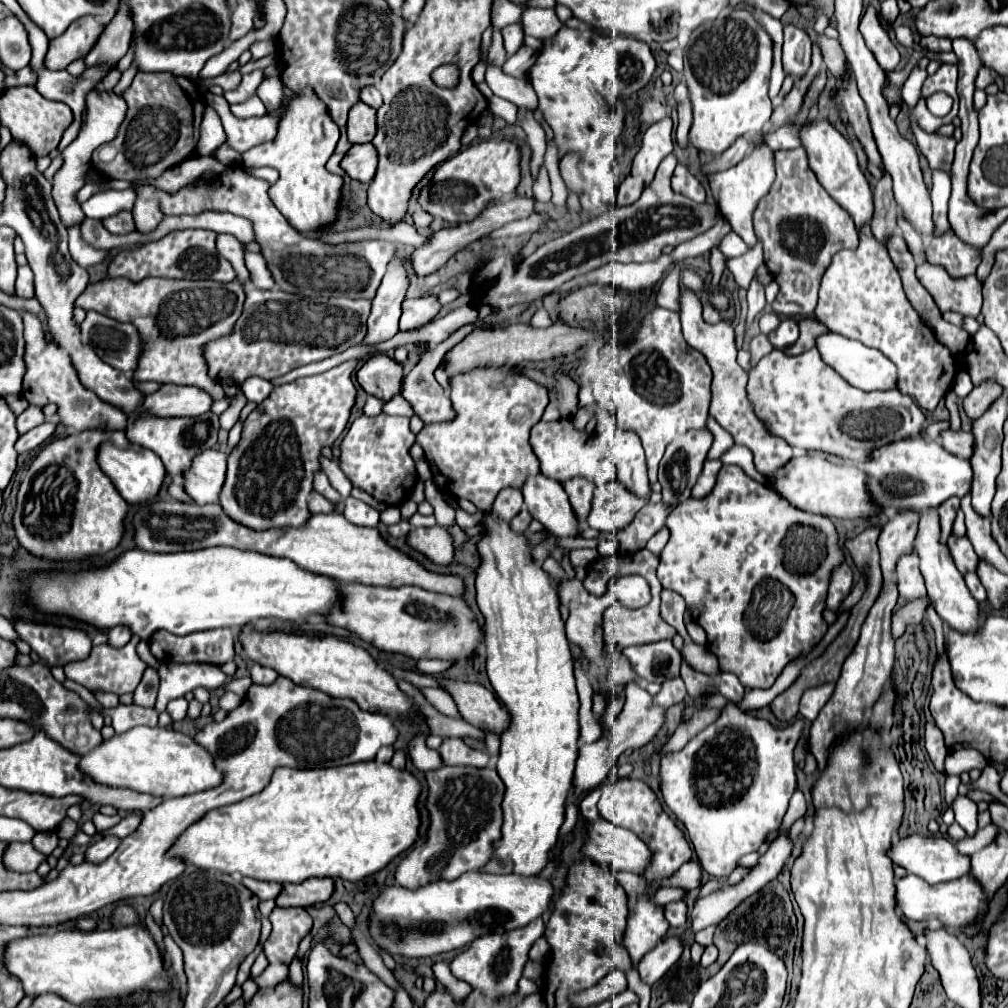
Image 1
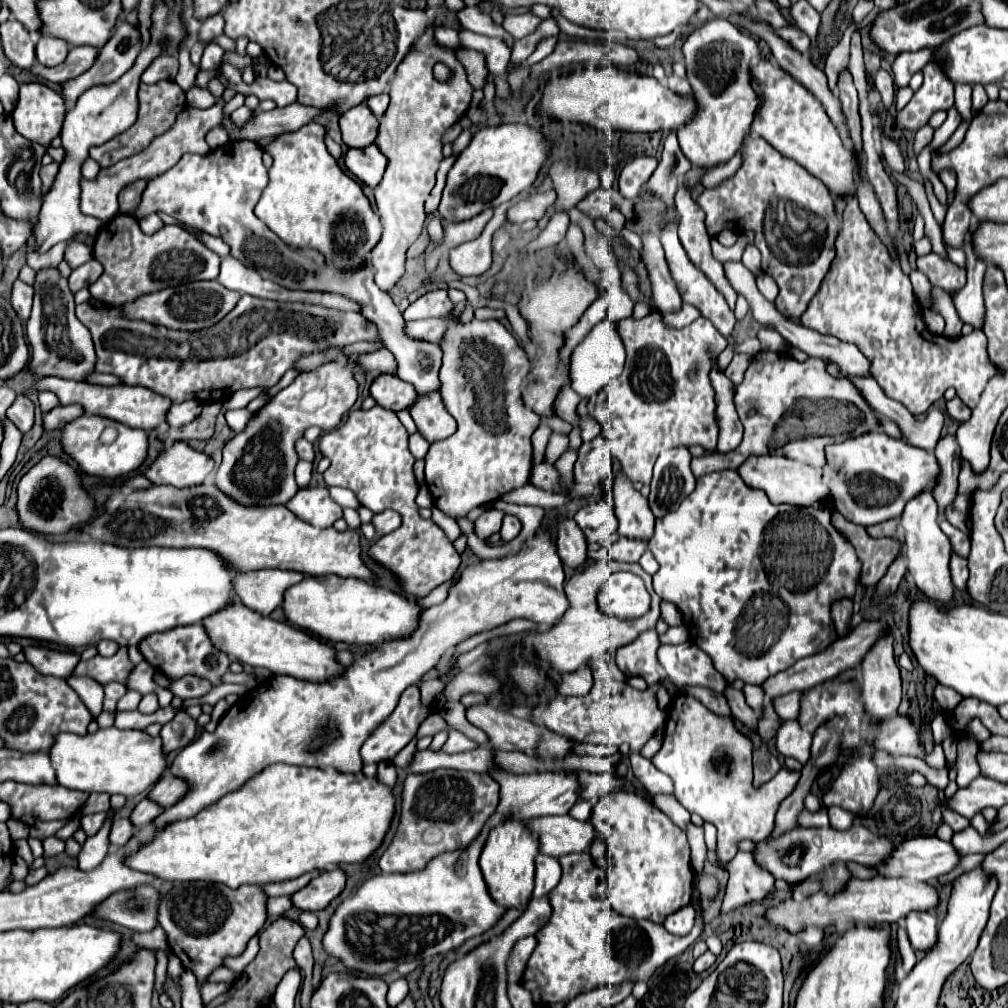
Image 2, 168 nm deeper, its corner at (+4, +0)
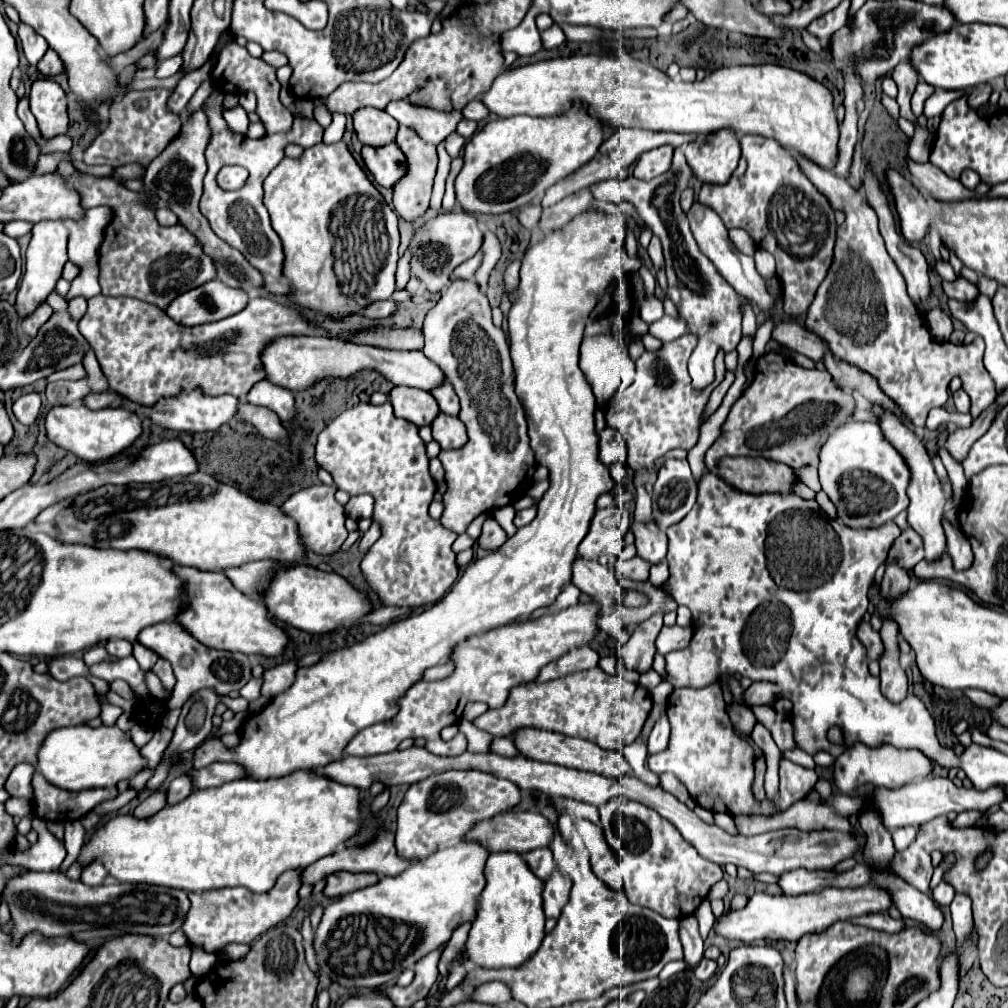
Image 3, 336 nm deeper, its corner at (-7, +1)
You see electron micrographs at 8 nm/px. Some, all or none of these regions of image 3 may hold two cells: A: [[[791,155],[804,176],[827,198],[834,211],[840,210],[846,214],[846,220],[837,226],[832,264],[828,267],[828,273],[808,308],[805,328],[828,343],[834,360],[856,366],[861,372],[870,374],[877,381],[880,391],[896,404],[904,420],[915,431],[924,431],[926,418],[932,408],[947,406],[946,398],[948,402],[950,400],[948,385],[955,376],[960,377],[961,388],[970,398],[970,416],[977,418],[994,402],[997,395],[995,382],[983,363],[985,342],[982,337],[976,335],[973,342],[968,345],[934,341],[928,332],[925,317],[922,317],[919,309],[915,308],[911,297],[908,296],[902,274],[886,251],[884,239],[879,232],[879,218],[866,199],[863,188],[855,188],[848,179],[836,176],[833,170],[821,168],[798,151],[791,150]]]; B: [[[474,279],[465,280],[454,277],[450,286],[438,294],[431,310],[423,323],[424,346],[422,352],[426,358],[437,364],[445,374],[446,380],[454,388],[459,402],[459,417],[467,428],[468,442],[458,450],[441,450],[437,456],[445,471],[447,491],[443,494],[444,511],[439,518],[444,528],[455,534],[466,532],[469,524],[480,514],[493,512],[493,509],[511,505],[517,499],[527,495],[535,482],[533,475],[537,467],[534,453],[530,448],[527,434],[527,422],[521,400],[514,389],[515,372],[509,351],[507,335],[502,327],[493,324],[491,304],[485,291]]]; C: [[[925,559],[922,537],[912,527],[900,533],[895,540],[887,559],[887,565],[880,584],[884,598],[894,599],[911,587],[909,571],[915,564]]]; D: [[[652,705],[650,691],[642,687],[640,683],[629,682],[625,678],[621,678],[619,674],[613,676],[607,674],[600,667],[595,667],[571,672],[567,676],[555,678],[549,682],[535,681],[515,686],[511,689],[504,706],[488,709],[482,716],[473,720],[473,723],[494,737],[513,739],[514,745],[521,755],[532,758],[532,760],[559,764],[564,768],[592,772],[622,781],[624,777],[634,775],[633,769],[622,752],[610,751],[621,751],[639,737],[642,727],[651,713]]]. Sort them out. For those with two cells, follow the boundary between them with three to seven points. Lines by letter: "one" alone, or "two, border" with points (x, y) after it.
A: one
B: one
C: two, border (887, 563), (895, 557), (908, 571)
D: two, border (513, 739), (518, 730), (532, 727), (587, 739), (599, 747), (610, 750)

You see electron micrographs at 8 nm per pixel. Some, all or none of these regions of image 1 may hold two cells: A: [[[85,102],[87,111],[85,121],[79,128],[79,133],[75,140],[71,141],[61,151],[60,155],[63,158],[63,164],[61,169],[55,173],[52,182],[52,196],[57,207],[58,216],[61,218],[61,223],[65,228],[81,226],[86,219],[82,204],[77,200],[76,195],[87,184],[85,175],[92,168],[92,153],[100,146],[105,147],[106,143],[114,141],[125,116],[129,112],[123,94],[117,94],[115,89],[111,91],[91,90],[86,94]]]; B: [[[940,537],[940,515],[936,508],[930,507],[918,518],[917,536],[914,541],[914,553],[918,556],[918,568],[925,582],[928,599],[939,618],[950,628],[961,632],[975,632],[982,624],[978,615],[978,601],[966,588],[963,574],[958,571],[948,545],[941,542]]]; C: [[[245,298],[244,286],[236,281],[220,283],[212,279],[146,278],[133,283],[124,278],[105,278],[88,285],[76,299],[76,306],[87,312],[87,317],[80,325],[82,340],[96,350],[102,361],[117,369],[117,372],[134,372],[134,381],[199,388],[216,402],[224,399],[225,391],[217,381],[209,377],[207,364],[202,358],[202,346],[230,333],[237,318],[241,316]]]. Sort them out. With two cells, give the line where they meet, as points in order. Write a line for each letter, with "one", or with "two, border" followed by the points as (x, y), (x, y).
A: one
B: one
C: two, border (86, 311), (91, 309), (101, 312), (135, 326), (143, 347), (134, 372)

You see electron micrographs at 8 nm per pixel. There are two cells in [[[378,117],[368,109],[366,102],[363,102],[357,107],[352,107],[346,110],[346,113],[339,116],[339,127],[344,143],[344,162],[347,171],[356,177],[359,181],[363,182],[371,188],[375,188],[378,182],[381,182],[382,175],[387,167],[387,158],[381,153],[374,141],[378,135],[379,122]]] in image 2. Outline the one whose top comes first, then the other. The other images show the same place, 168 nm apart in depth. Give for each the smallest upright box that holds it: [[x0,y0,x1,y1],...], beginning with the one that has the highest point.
[[339,102,378,149],[344,144,387,188]]

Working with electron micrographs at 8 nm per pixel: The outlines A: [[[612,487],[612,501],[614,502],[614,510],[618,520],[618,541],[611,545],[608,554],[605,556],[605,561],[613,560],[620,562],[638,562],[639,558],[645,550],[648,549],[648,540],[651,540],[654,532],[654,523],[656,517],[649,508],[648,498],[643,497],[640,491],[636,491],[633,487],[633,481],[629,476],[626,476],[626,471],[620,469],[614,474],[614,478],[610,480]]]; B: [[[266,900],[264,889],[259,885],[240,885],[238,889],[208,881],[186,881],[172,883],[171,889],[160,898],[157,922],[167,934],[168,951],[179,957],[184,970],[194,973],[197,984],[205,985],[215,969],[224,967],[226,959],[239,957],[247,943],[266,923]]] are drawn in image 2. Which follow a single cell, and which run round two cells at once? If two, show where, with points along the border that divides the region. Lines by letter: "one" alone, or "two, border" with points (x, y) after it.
A: two, border (621, 536), (631, 536), (634, 539), (647, 540)
B: one

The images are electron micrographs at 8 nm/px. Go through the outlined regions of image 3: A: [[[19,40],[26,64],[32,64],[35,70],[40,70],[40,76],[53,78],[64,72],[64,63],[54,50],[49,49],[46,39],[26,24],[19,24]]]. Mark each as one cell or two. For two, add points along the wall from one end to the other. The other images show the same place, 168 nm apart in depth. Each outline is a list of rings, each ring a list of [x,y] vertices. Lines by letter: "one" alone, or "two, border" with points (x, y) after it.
A: two, border (49, 49), (40, 58), (35, 66)

